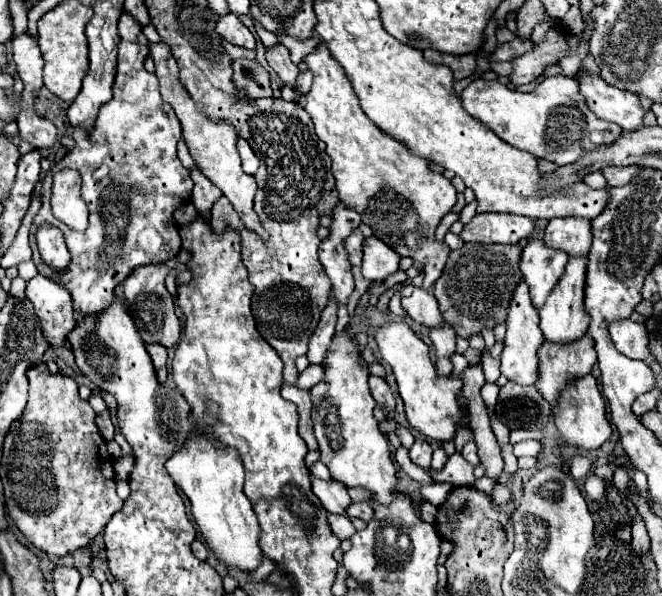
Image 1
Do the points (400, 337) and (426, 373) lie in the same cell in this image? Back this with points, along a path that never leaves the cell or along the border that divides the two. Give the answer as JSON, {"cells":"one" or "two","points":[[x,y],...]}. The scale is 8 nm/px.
{"cells":"one","points":[[405,358]]}

